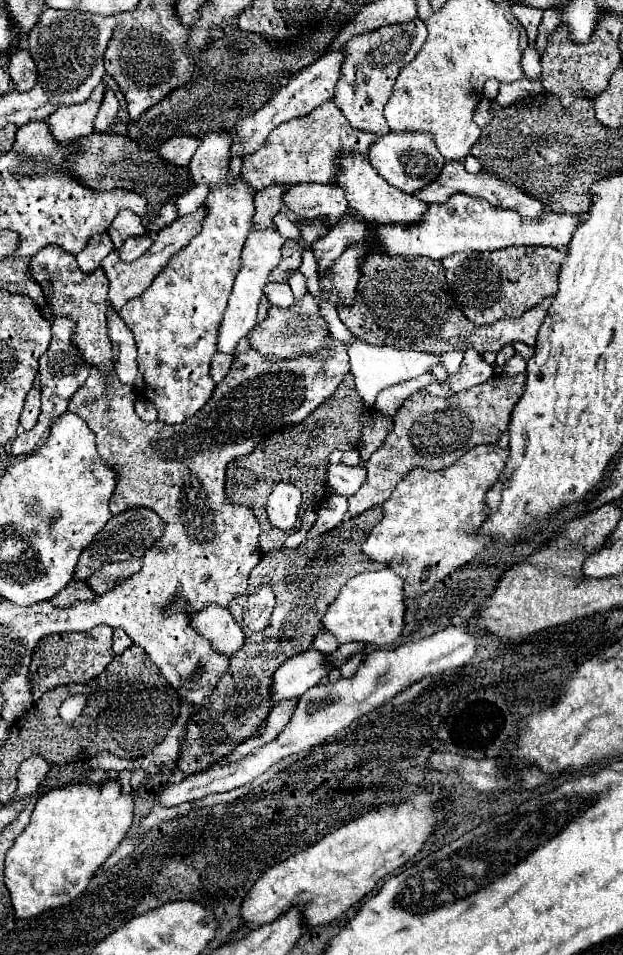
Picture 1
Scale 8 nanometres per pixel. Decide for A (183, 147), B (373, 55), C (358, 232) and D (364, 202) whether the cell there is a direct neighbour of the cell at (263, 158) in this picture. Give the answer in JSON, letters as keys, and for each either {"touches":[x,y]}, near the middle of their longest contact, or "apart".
{"A":"apart","B":{"touches":[349,121]},"C":"apart","D":{"touches":[346,154]}}

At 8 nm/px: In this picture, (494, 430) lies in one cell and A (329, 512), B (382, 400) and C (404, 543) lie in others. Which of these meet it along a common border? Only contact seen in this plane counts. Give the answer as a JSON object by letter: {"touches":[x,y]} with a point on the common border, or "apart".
{"A":{"touches":[347,507]},"B":{"touches":[405,400]},"C":{"touches":[435,469]}}

